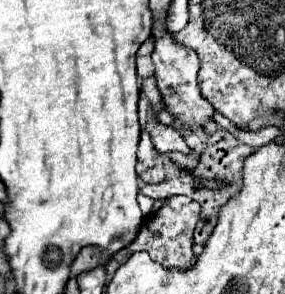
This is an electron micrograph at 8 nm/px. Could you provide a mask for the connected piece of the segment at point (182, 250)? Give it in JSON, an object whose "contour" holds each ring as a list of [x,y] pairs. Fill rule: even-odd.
{"contour":[[[171,196],[165,200],[165,204],[161,206],[161,210],[155,216],[145,218],[139,236],[125,246],[123,250],[119,250],[107,264],[107,278],[111,278],[115,274],[115,270],[129,260],[131,254],[145,250],[152,259],[160,262],[165,268],[173,268],[173,270],[189,270],[195,264],[195,254],[191,250],[193,246],[193,230],[197,224],[197,216],[199,216],[199,204],[195,200],[189,200],[187,196]]]}

